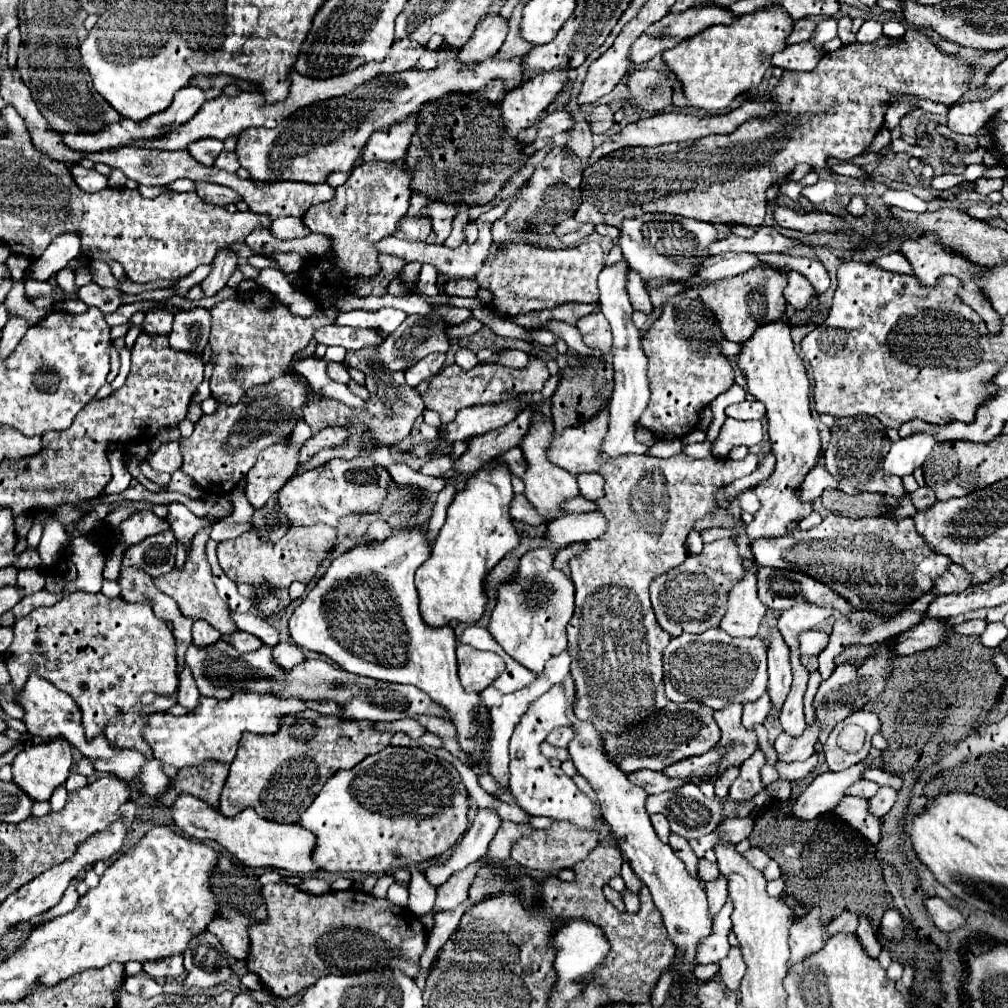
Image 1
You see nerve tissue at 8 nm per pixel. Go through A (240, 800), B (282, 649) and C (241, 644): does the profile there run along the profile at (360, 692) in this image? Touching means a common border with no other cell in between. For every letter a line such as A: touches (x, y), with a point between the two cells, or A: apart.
A: touches (359, 719)
B: touches (282, 665)
C: touches (238, 649)

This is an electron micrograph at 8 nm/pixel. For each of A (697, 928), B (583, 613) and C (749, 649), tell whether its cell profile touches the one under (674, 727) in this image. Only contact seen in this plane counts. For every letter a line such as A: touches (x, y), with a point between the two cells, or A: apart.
A: touches (611, 757)
B: touches (631, 726)
C: touches (694, 700)

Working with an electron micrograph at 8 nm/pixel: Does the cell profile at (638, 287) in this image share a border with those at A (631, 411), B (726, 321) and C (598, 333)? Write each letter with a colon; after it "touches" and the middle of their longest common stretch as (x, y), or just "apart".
A: touches (627, 290)
B: apart
C: apart

